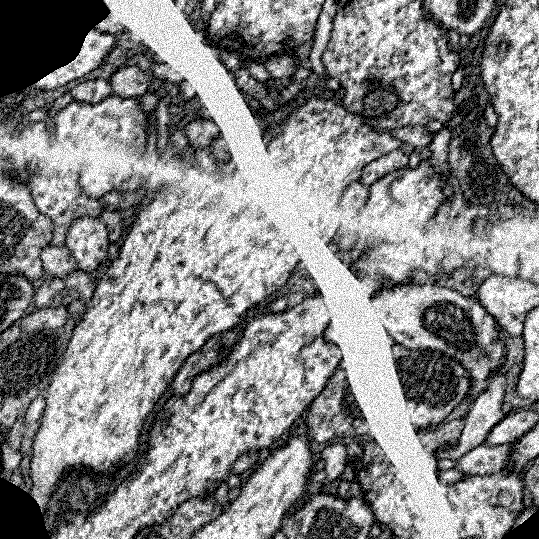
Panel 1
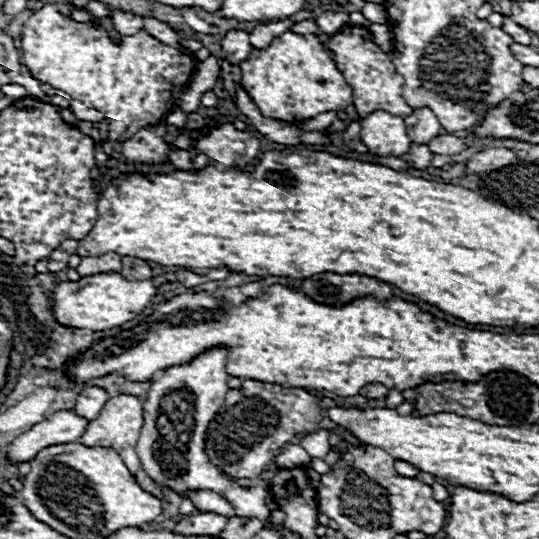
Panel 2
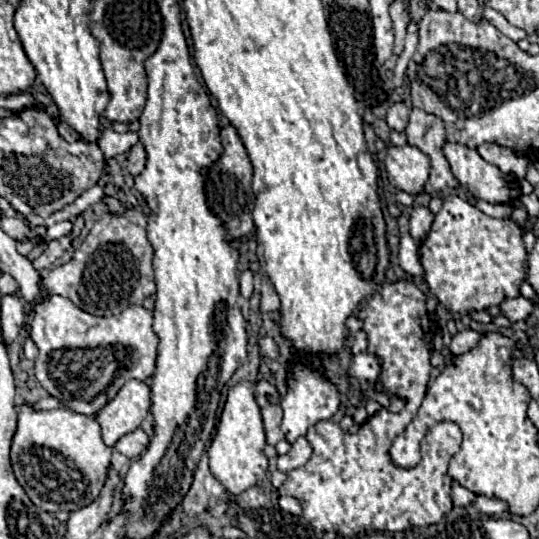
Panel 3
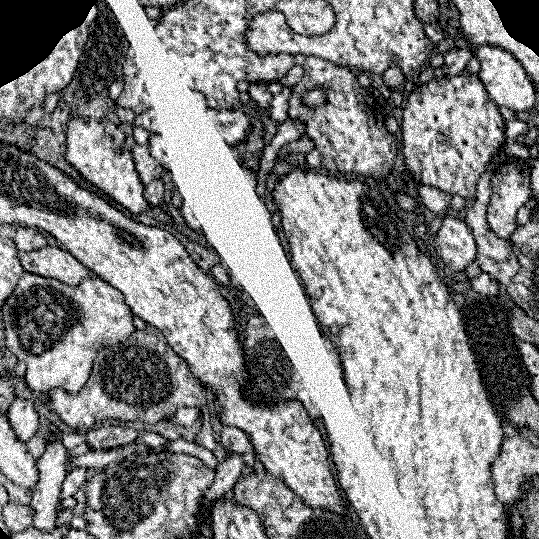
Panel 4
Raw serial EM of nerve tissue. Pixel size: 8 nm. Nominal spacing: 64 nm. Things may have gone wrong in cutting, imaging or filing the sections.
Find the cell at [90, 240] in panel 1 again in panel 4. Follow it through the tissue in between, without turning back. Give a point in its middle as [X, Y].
[455, 245]

